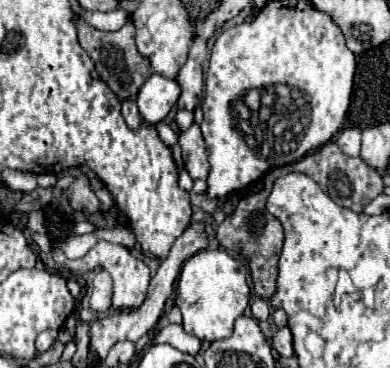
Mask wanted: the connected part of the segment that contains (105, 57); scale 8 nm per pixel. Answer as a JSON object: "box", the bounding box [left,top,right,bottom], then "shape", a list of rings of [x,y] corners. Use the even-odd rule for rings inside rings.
{"box":[72,16,152,98],"shape":[[[72,16],[74,20],[74,26],[78,30],[78,40],[80,40],[80,46],[88,52],[88,56],[94,60],[96,64],[96,70],[100,74],[100,78],[110,86],[110,90],[118,96],[118,98],[128,98],[128,96],[136,96],[140,86],[144,84],[144,80],[152,74],[152,66],[146,58],[142,58],[136,50],[136,44],[134,44],[134,26],[130,22],[126,22],[120,30],[116,30],[114,34],[112,32],[102,32],[102,30],[96,30],[92,26],[88,26],[80,16]]]}

